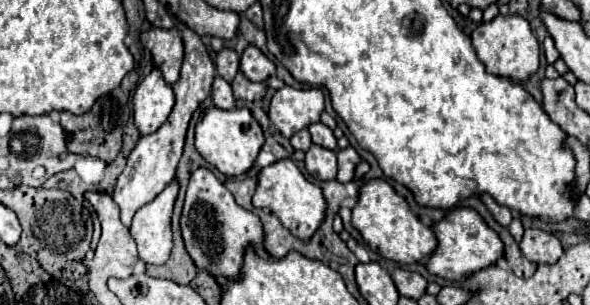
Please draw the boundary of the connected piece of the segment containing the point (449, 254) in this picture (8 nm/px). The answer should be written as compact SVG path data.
M457 207L453 211L449 211L431 229L437 237L437 247L425 263L425 267L431 275L439 275L449 281L461 281L467 275L471 275L479 269L485 269L489 265L493 265L499 257L503 257L503 243L501 243L499 235L485 225L485 221L481 219L481 215L475 209Z

